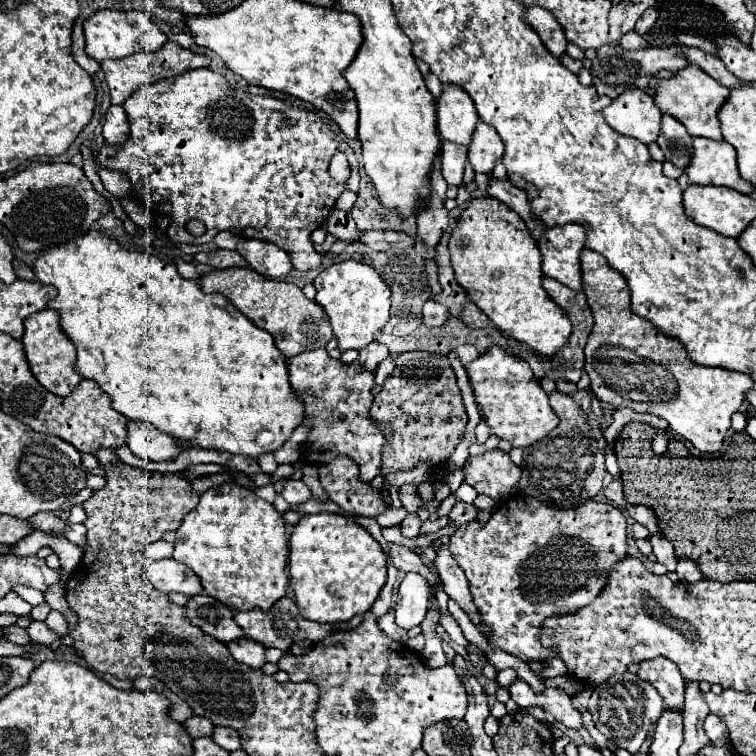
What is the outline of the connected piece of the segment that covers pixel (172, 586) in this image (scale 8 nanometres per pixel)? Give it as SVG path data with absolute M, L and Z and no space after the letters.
M172 557L152 561L146 567L144 577L162 593L174 591L174 593L184 593L188 597L202 593L202 585L196 573L188 565L178 563Z

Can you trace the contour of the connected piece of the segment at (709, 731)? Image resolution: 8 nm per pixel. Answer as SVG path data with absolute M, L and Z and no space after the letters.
M710 713L704 721L704 733L708 735L710 743L716 747L722 747L728 743L728 731L726 725L720 721L720 717L716 717L714 713Z

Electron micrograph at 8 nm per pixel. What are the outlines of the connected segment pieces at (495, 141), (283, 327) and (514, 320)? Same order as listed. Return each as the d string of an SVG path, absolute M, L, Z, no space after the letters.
M478 121L472 143L468 145L468 161L476 173L490 175L492 169L500 163L502 157L502 139L484 121Z
M230 267L222 271L202 273L198 285L204 293L222 293L250 321L254 321L260 329L272 333L276 339L276 347L282 351L284 357L294 357L304 351L324 347L334 337L326 311L318 303L306 299L302 289L298 289L294 283L266 279L250 267Z
M494 197L472 199L450 237L452 267L470 301L506 335L542 355L556 355L572 333L572 323L542 287L542 255L524 221Z

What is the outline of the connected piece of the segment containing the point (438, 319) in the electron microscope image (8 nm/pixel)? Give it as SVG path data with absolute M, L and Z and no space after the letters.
M426 301L422 307L422 323L428 327L436 327L448 321L448 309L444 309L440 303Z

